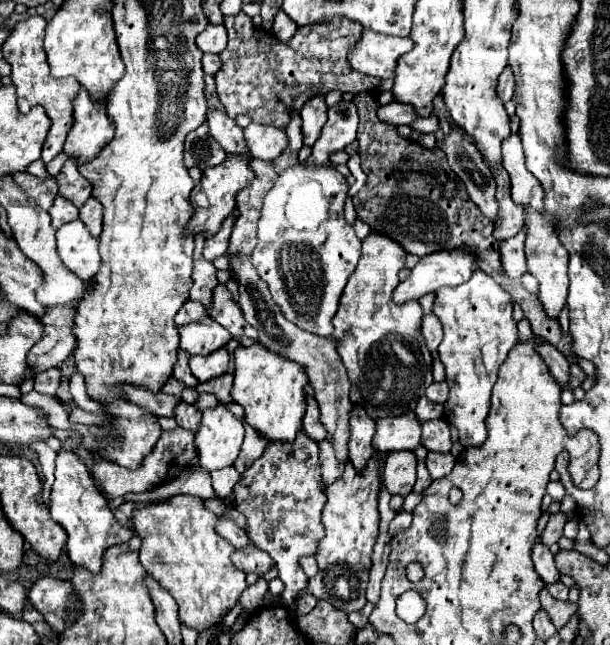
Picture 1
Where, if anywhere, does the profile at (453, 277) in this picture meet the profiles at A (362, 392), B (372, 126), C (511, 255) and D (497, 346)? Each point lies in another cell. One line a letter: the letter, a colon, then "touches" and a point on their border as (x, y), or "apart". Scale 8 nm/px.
A: touches (396, 302)
B: touches (453, 249)
C: apart
D: touches (458, 284)

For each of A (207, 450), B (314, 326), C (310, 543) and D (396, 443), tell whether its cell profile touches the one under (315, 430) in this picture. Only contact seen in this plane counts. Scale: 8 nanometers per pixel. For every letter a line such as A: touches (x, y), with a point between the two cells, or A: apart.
A: apart
B: apart
C: touches (309, 436)
D: apart

